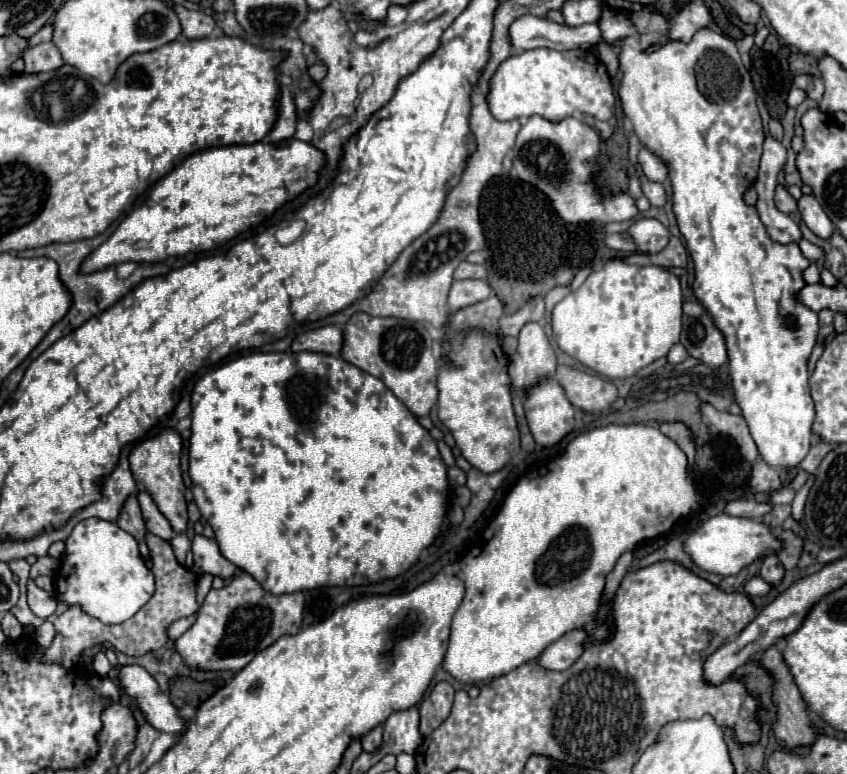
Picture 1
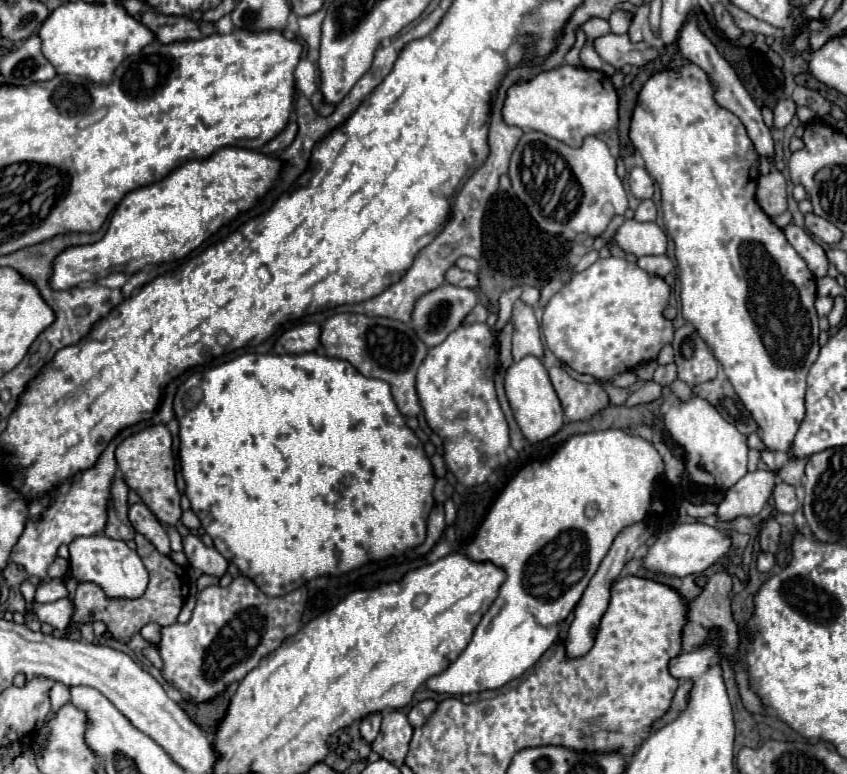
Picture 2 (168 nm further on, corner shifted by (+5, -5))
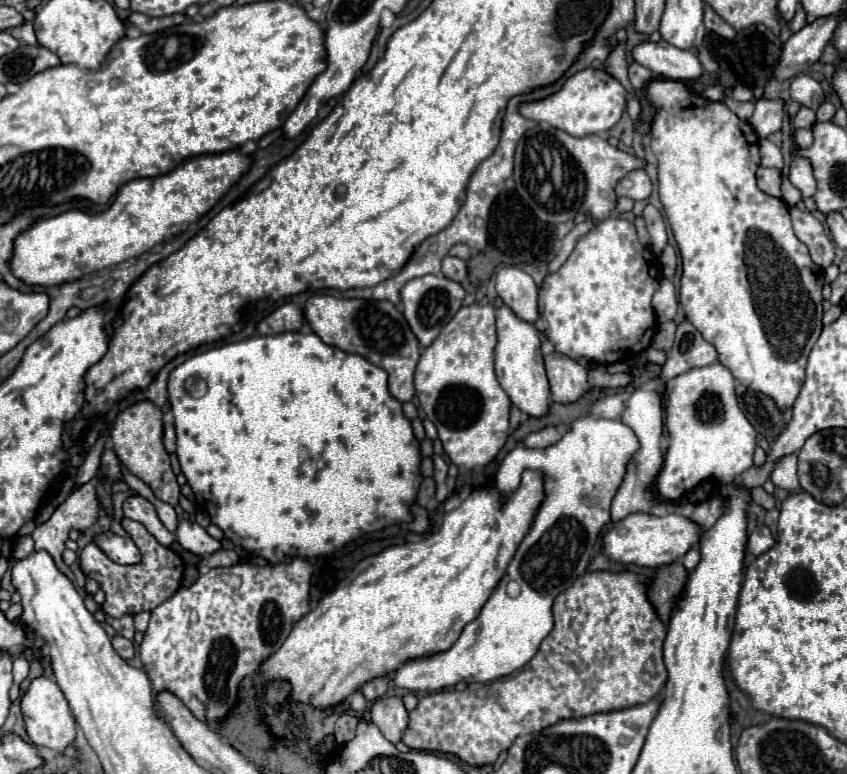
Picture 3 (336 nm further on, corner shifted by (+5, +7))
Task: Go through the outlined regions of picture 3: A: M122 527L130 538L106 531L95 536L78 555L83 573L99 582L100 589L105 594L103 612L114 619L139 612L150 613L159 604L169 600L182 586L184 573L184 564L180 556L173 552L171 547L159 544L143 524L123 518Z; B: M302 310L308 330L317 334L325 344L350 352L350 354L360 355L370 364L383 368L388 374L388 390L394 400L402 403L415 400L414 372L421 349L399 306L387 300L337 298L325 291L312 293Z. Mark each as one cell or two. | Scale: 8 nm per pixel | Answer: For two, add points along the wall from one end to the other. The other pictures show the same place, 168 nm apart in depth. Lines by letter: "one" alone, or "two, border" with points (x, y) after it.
A: two, border (129, 539), (140, 554), (140, 559), (136, 563), (129, 564), (113, 560), (95, 540)
B: one

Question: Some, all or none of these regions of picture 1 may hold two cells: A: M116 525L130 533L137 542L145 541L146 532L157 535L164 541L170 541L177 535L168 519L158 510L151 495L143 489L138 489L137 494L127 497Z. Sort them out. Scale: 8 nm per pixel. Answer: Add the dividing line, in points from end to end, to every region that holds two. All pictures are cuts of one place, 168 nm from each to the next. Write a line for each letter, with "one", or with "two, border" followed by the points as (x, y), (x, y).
A: two, border (137, 494), (136, 499), (147, 531)

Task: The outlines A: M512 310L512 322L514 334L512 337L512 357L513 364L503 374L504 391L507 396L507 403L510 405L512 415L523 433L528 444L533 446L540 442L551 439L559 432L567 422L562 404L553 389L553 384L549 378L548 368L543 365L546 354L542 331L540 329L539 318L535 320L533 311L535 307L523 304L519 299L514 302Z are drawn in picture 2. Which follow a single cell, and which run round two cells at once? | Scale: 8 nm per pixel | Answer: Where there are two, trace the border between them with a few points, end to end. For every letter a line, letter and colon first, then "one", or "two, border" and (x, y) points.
A: two, border (542, 361), (533, 355), (525, 355), (514, 362)

